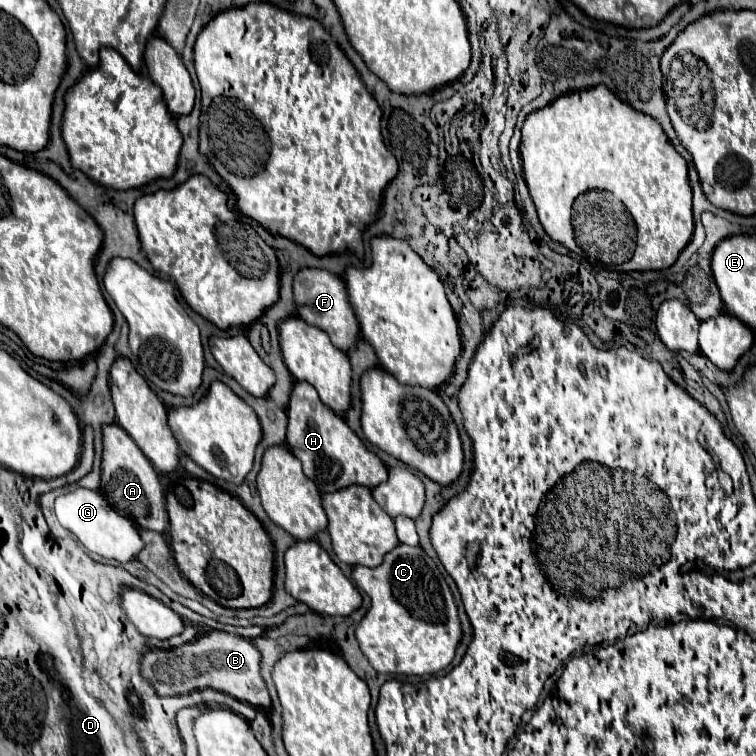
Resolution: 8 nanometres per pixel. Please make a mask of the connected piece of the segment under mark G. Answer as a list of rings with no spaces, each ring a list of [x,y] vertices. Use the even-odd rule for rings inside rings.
[[[77,488],[69,494],[63,494],[55,500],[55,516],[59,520],[59,524],[67,530],[71,530],[79,542],[107,558],[107,560],[117,560],[117,562],[131,562],[137,558],[137,554],[143,550],[143,540],[139,536],[139,528],[137,524],[133,524],[133,520],[117,514],[109,502],[103,498],[101,492],[97,490],[87,490],[87,488]]]

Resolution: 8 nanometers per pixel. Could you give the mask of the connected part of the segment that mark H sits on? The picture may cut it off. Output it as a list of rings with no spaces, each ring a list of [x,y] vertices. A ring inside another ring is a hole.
[[[295,382],[287,416],[287,444],[301,460],[305,476],[311,478],[323,494],[347,488],[351,484],[375,488],[387,480],[387,466],[363,444],[363,440],[347,426],[341,416],[331,412],[321,402],[317,390],[311,384]]]

